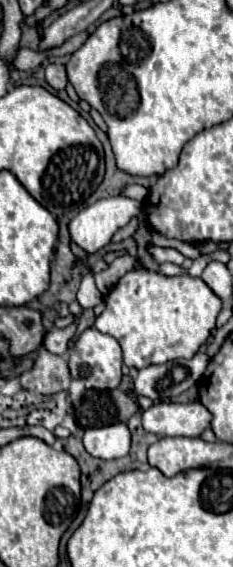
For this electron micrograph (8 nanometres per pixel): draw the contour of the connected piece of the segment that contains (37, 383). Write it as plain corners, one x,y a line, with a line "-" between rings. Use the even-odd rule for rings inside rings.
41,351
39,359
35,359
33,363
33,369
21,375
21,387
41,395
69,389
67,361
49,351

